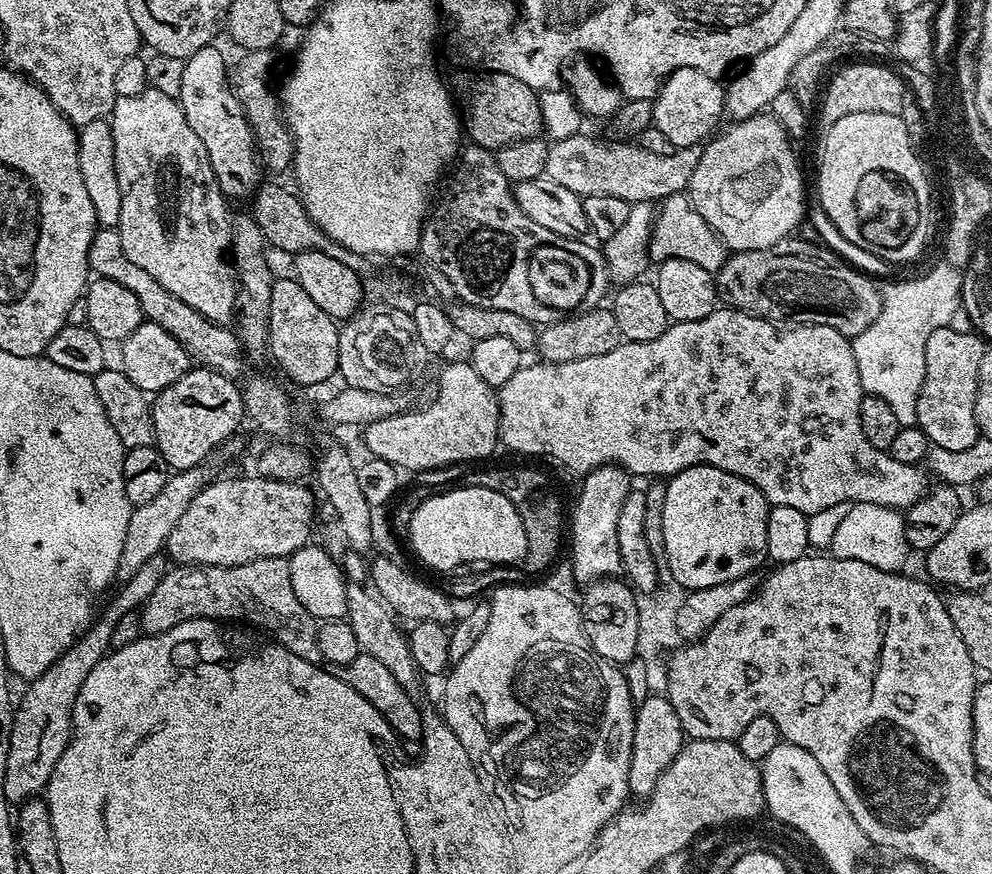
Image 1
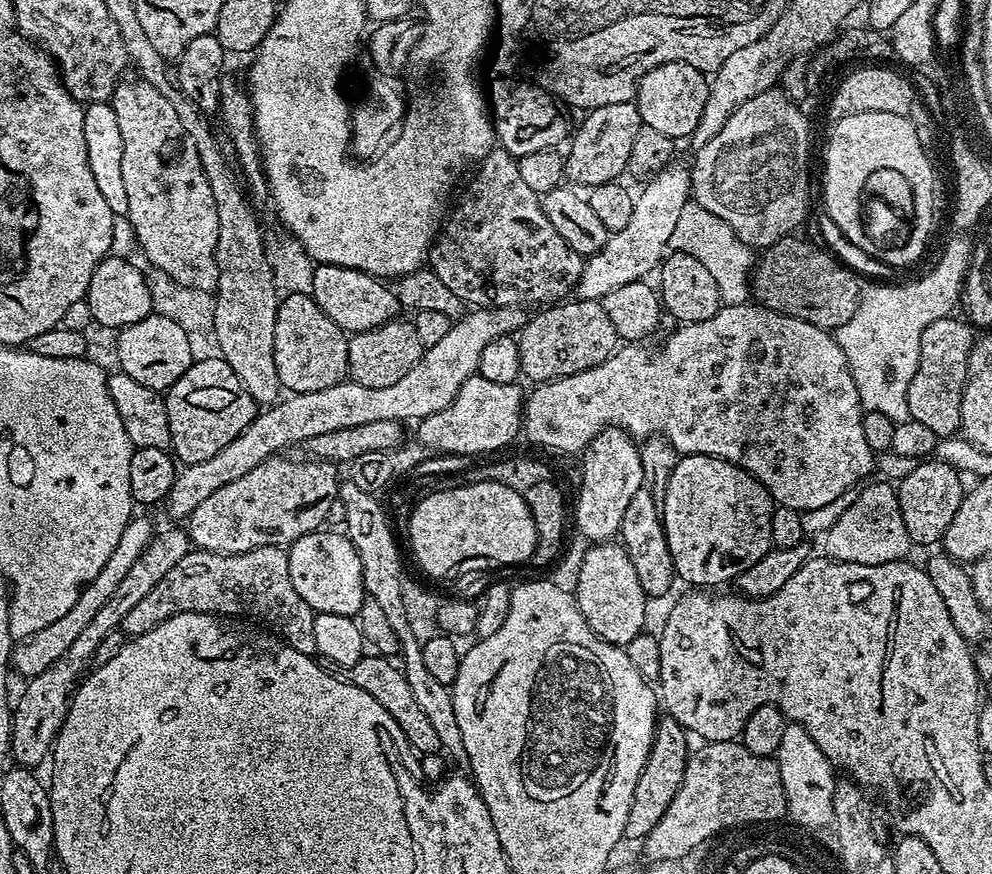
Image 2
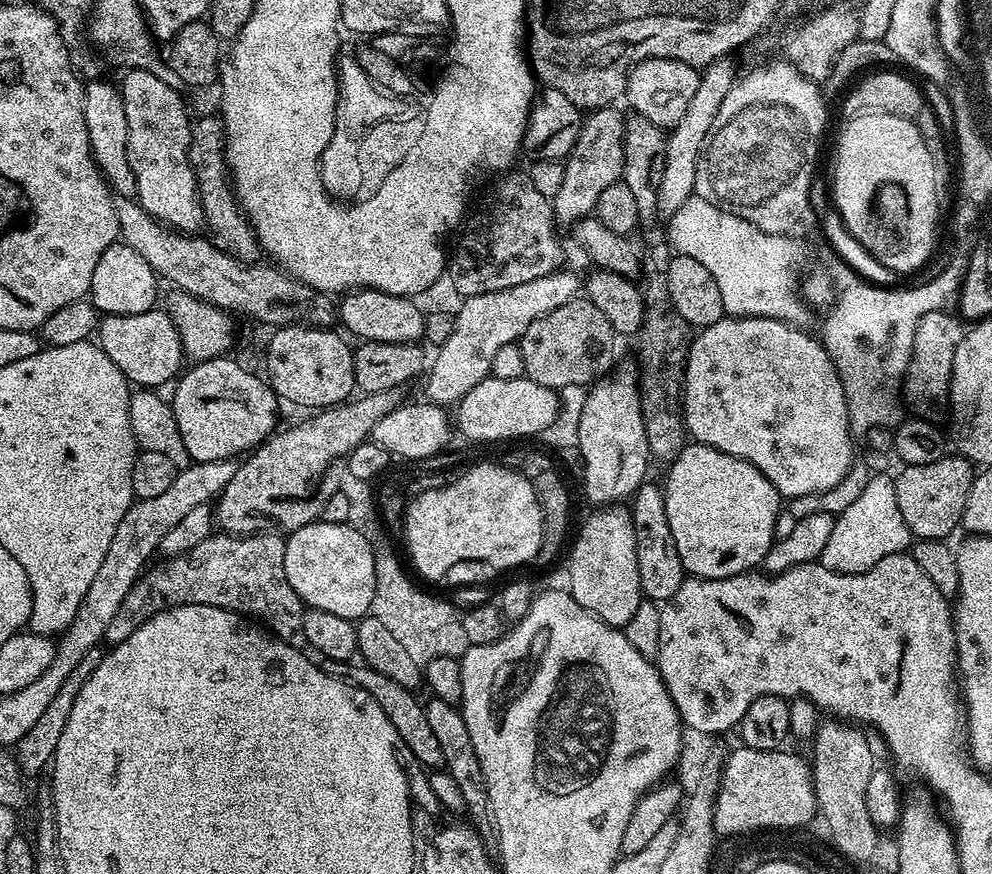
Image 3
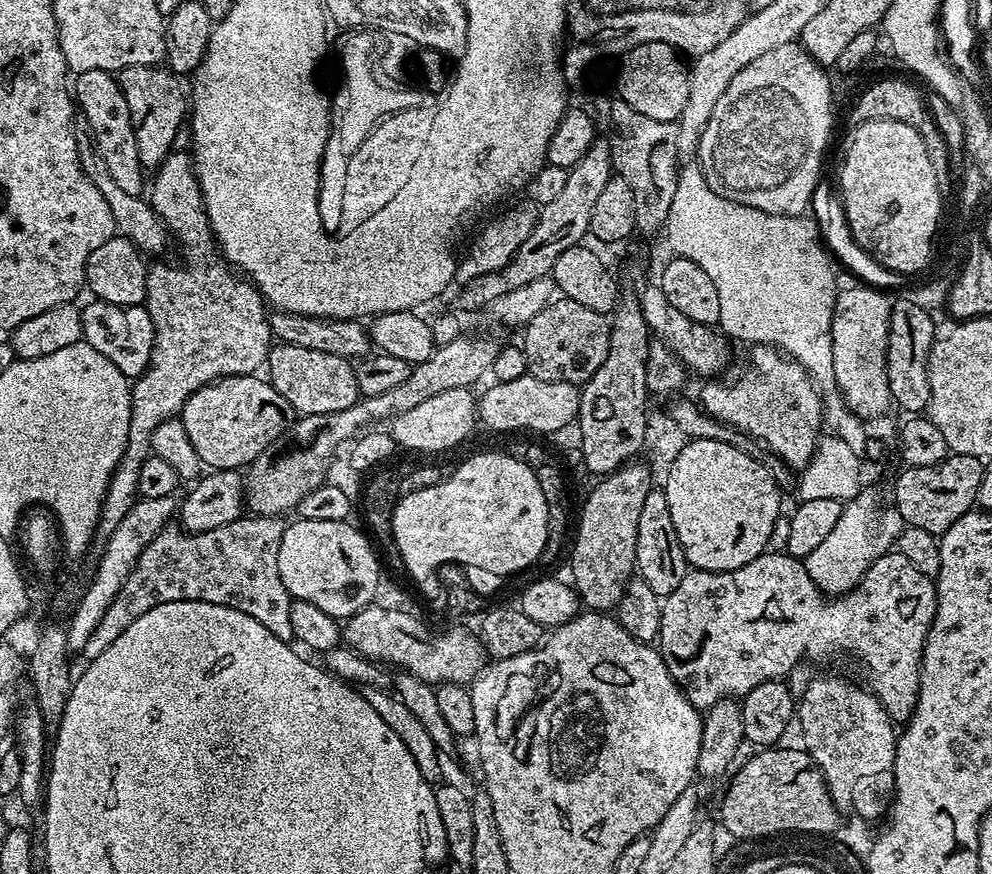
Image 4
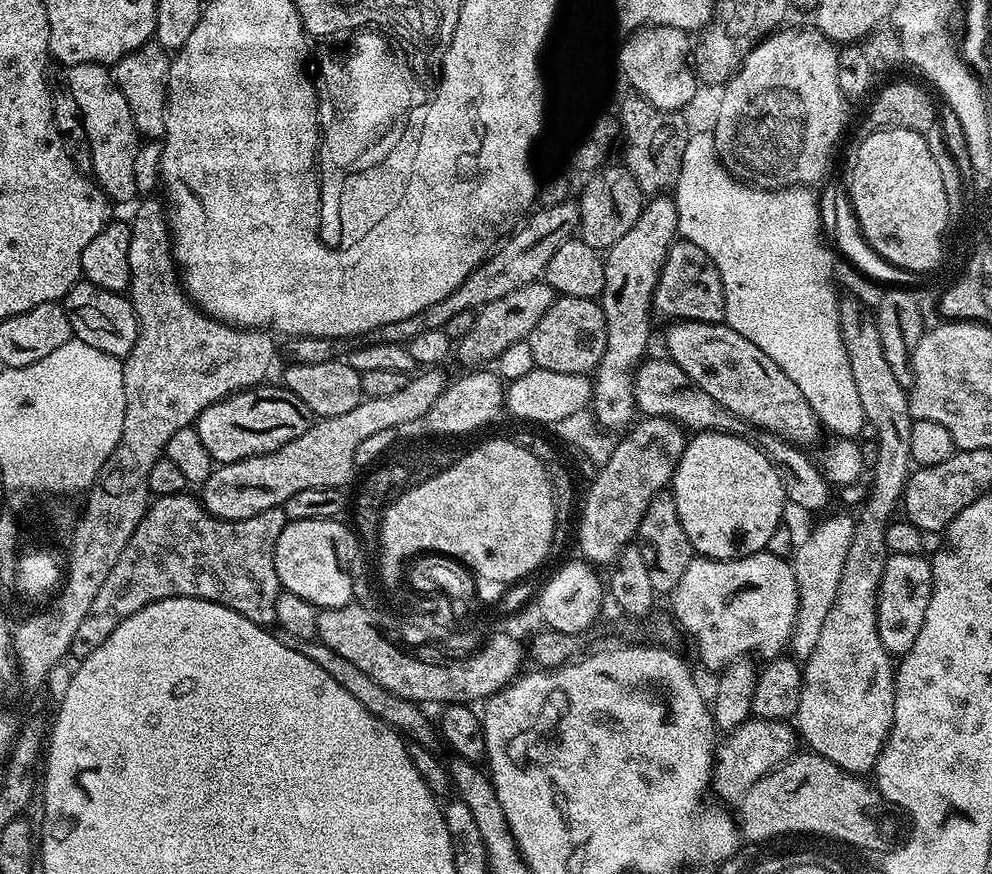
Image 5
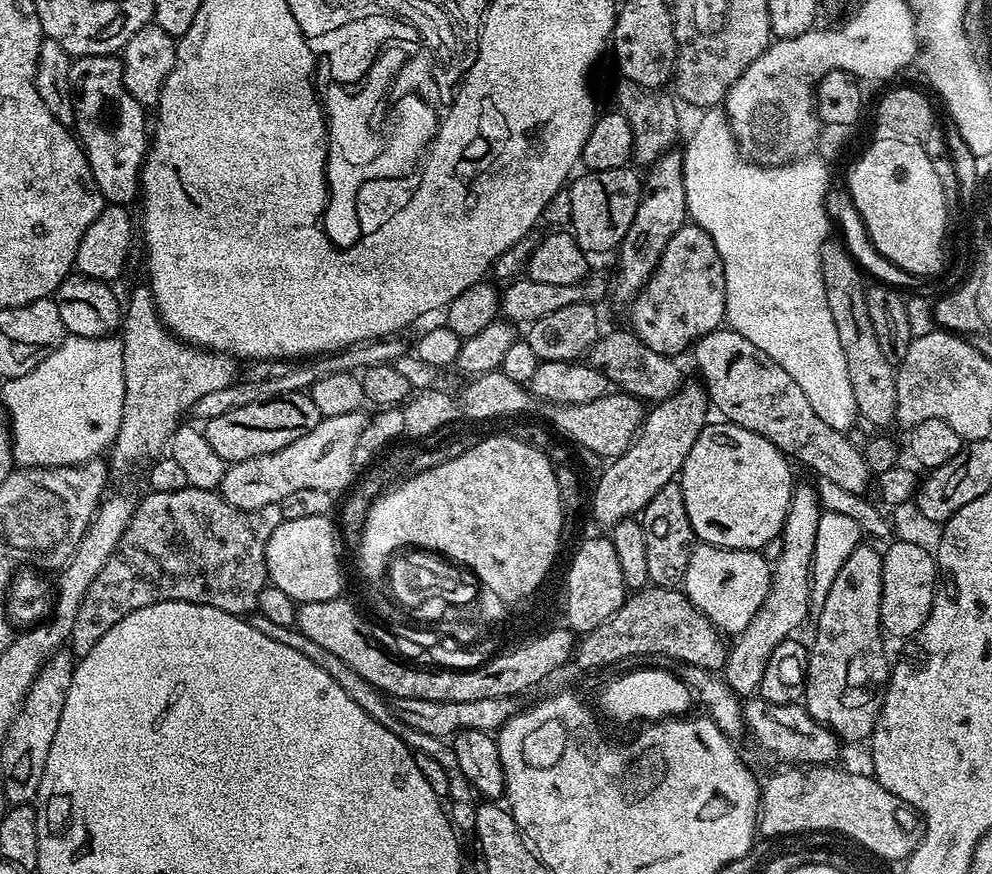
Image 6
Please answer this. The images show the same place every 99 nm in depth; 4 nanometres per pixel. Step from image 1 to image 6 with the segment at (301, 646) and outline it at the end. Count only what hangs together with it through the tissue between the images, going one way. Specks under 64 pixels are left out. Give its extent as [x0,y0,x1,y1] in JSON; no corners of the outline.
[70,487,284,657]

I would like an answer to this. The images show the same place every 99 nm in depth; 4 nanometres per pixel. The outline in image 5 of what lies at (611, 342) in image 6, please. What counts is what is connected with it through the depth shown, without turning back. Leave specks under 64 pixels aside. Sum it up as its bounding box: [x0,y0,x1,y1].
[632,358,750,437]

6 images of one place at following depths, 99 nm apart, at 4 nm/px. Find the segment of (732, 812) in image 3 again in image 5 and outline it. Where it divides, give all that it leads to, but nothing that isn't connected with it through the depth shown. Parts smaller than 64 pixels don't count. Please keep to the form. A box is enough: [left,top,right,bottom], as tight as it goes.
[738,750,876,844]

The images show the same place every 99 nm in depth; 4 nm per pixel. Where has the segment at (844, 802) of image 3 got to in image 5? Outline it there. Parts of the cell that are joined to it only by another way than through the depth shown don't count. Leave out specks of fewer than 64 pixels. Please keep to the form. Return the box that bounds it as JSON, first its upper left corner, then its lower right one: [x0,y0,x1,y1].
[794,296,914,774]

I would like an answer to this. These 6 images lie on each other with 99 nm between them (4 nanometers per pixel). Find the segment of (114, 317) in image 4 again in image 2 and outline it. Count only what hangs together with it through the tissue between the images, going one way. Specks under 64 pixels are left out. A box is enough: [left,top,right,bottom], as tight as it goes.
[116,314,192,394]

